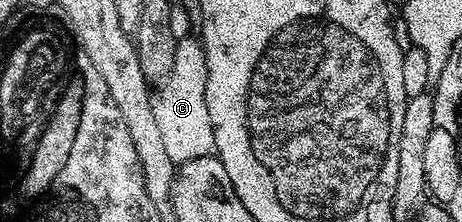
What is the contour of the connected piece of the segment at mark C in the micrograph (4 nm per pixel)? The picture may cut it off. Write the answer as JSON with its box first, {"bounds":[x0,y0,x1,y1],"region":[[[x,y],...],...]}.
{"bounds":[153,36,216,166],"region":[[[187,36],[175,45],[174,69],[153,96],[153,114],[161,129],[161,138],[169,158],[177,166],[190,160],[216,155],[215,131],[205,102],[207,59],[202,39]]]}

